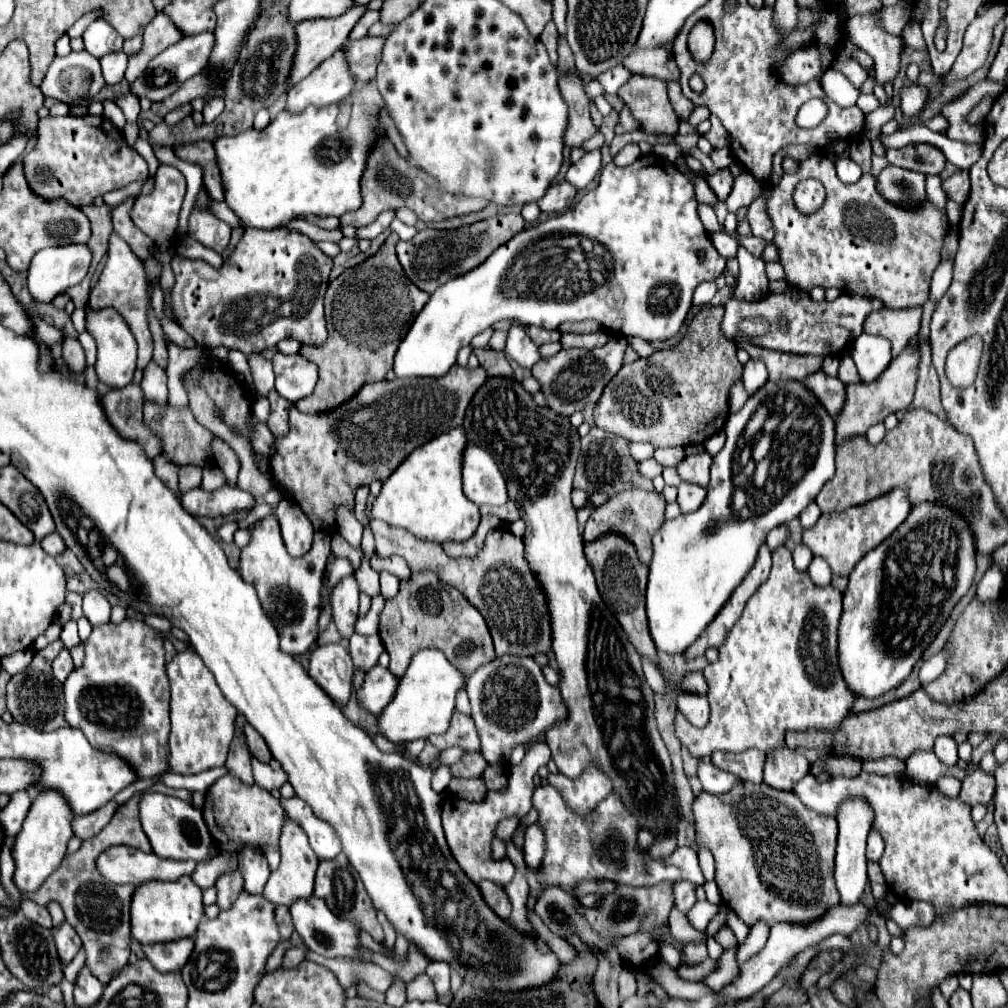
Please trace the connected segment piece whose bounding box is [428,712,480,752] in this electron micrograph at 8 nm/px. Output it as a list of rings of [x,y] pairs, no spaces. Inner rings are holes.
[[[454,712],[450,728],[446,730],[446,734],[442,736],[430,736],[428,738],[438,750],[446,750],[446,748],[462,748],[464,752],[478,752],[480,750],[480,740],[478,740],[478,732],[474,728],[472,718]]]

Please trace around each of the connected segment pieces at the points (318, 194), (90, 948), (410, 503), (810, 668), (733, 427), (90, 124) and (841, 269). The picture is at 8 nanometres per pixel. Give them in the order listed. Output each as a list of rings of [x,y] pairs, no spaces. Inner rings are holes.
[[[368,82],[342,100],[342,104],[332,104],[326,108],[308,106],[300,114],[284,110],[260,132],[252,128],[250,132],[242,132],[232,138],[218,138],[214,148],[218,152],[220,172],[224,178],[226,202],[240,216],[242,228],[278,228],[300,214],[340,218],[346,212],[358,210],[362,206],[360,178],[366,168],[368,154],[374,148],[374,142],[386,136],[384,124],[380,122],[382,108],[384,100],[376,84]]]
[[[142,794],[134,796],[130,802],[120,806],[110,820],[106,828],[102,828],[100,834],[94,838],[84,840],[82,848],[74,854],[68,854],[62,862],[62,866],[32,894],[22,894],[22,898],[28,898],[40,906],[48,906],[52,900],[58,902],[64,910],[66,922],[76,930],[76,934],[82,938],[82,944],[86,948],[86,966],[94,972],[94,976],[108,984],[126,964],[130,956],[130,900],[136,890],[134,884],[112,884],[108,882],[96,868],[96,858],[106,852],[106,848],[124,844],[130,848],[138,848],[142,852],[150,852],[150,842],[146,834],[142,832],[140,820],[138,820],[138,800]]]
[[[458,426],[430,440],[430,444],[416,448],[398,466],[398,472],[384,480],[382,492],[374,500],[374,518],[380,518],[390,526],[404,528],[422,540],[434,540],[438,544],[446,540],[468,540],[480,524],[480,512],[478,506],[462,492],[462,454],[466,446],[466,432],[462,426]]]
[[[780,546],[774,554],[772,554],[772,572],[770,578],[758,588],[758,592],[754,592],[754,596],[748,600],[740,620],[732,626],[732,630],[726,634],[726,640],[722,642],[722,658],[718,658],[716,662],[710,662],[704,668],[704,676],[708,682],[708,700],[710,700],[710,722],[704,728],[694,728],[690,722],[686,722],[686,718],[678,712],[676,714],[676,736],[680,738],[680,742],[690,750],[690,754],[694,758],[704,758],[710,756],[716,750],[722,752],[744,752],[748,748],[756,748],[762,752],[768,752],[772,748],[780,748],[784,746],[784,734],[786,730],[796,730],[796,732],[808,732],[808,730],[820,730],[820,732],[830,732],[834,734],[842,720],[850,714],[852,704],[856,700],[856,694],[848,688],[848,684],[844,682],[840,664],[838,664],[838,624],[840,624],[840,614],[842,614],[842,592],[838,592],[834,586],[816,586],[808,572],[798,572],[792,564],[792,552],[786,546]]]
[[[768,380],[760,390],[756,390],[748,402],[742,406],[740,412],[728,416],[726,422],[726,446],[714,456],[712,460],[712,472],[710,472],[710,484],[704,504],[694,514],[680,514],[674,520],[666,520],[662,528],[652,538],[652,562],[648,566],[648,590],[646,590],[646,612],[650,622],[650,634],[658,650],[666,654],[682,654],[704,630],[710,620],[720,612],[720,608],[726,604],[726,600],[732,596],[736,586],[742,582],[742,578],[750,572],[754,566],[758,548],[764,544],[766,534],[800,516],[800,512],[816,498],[816,494],[822,490],[822,486],[834,476],[834,418],[824,410],[824,406],[818,402],[818,398],[802,384],[802,382],[772,382]],[[778,392],[790,394],[800,402],[802,408],[802,438],[800,436],[788,436],[786,440],[786,454],[782,454],[782,466],[770,466],[768,480],[764,480],[762,486],[752,486],[750,478],[742,472],[740,454],[734,452],[734,440],[740,438],[744,432],[750,416],[762,404],[762,396],[776,396]]]
[[[62,116],[38,122],[36,146],[22,160],[30,190],[44,198],[62,198],[74,208],[92,204],[96,196],[148,178],[146,160],[126,144],[124,134],[104,116]]]
[[[862,134],[852,140],[852,160],[858,160],[858,166],[862,168],[862,178],[854,184],[844,184],[836,176],[834,162],[820,152],[804,158],[798,162],[798,170],[788,174],[784,172],[780,184],[772,188],[772,192],[766,196],[766,212],[772,222],[774,230],[774,244],[780,248],[780,260],[786,270],[788,282],[812,290],[814,286],[820,288],[838,288],[844,294],[860,294],[860,296],[872,296],[882,300],[884,308],[898,310],[898,308],[914,308],[922,306],[928,300],[930,292],[930,280],[940,264],[940,250],[944,244],[948,222],[938,206],[934,206],[930,200],[924,204],[918,204],[914,208],[898,206],[888,200],[884,200],[876,192],[876,178],[872,176],[872,146],[870,140]],[[804,178],[816,178],[826,188],[826,202],[814,216],[802,216],[792,202],[792,190],[794,184]]]

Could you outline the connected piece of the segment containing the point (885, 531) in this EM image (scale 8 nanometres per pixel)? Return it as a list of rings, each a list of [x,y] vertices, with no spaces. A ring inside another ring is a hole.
[[[894,488],[880,498],[852,506],[844,512],[823,513],[820,520],[803,532],[803,544],[808,546],[816,556],[828,560],[834,576],[848,576],[858,560],[874,550],[882,540],[886,540],[910,514],[910,500],[904,488]]]

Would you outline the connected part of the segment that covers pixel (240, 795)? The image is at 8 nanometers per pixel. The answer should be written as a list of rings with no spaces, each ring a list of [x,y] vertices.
[[[232,774],[222,776],[206,792],[202,814],[210,834],[218,840],[222,854],[236,854],[236,850],[246,844],[252,844],[256,848],[260,848],[262,844],[278,844],[280,830],[284,824],[284,810],[270,792],[260,788],[258,784],[246,786]]]

